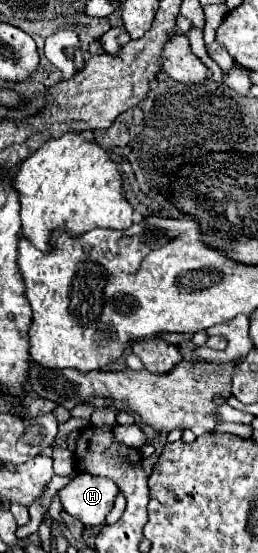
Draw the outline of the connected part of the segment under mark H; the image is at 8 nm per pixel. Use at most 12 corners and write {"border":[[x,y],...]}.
{"border":[[81,472],[59,490],[63,510],[103,526],[117,484]]}

